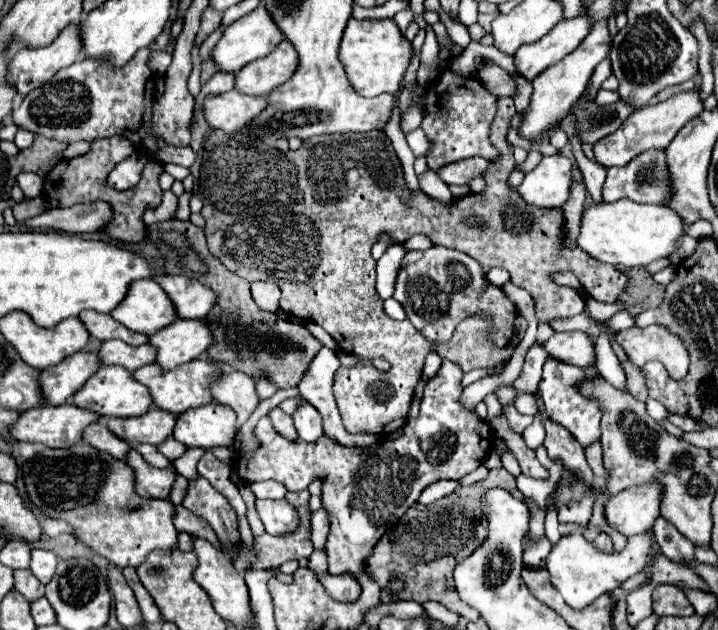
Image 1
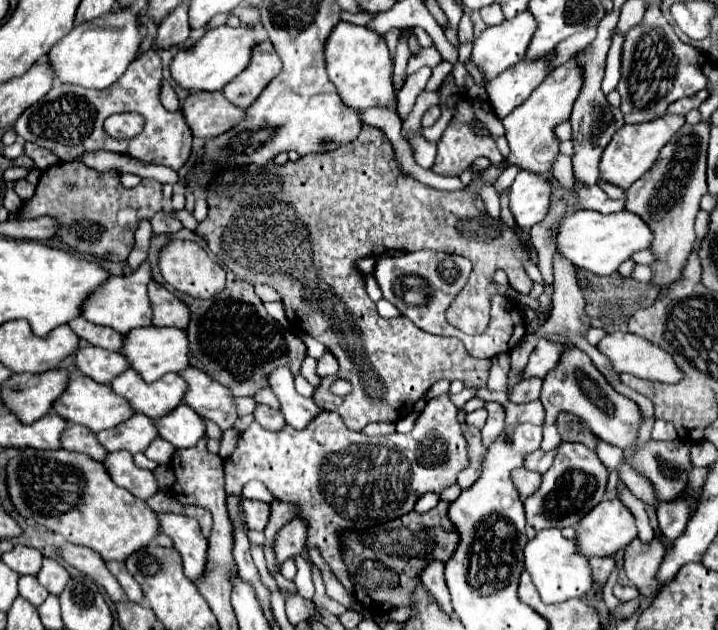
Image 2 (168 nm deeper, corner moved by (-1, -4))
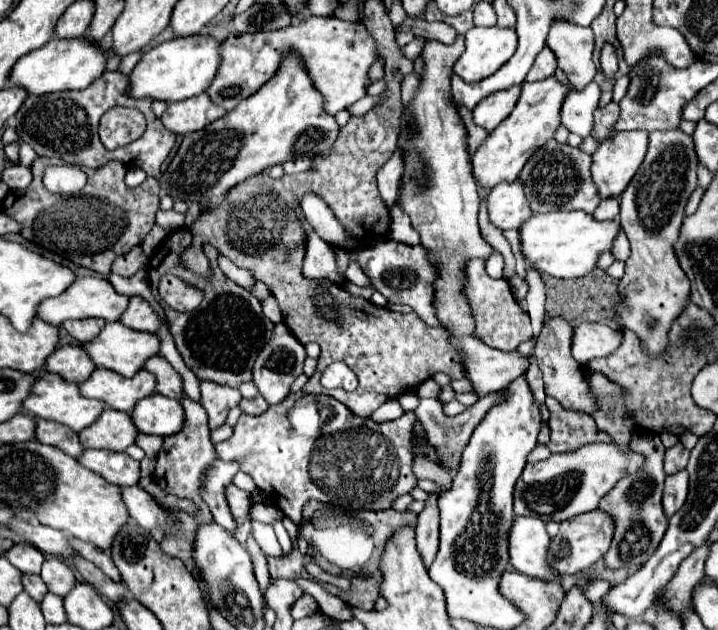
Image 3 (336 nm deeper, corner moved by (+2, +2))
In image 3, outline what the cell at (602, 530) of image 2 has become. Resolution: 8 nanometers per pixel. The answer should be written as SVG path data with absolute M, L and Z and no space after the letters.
M596 508L588 514L580 514L572 518L570 522L560 522L560 532L556 538L552 538L550 550L548 550L548 560L554 568L560 570L560 574L576 574L588 570L596 560L600 560L612 542L612 530L614 522L610 514L604 514L604 510Z

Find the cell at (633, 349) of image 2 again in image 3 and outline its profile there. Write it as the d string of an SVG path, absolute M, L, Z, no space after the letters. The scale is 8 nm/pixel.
M580 324L574 328L572 356L580 364L588 364L592 358L606 358L618 350L624 340L622 330L610 328L606 324Z

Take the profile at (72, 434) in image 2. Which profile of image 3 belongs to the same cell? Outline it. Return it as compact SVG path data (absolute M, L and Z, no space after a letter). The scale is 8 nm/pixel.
M38 420L36 440L40 440L42 444L56 446L74 458L78 458L84 452L84 446L80 444L78 434L74 430L68 430L68 426L60 426L58 422Z

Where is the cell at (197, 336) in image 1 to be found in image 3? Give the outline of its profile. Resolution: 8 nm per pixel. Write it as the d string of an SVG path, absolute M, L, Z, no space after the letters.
M108 322L100 336L96 336L92 342L82 344L84 350L92 356L94 364L98 368L110 368L126 378L132 378L132 374L138 374L138 370L144 368L144 362L152 356L160 354L160 338L152 332L138 332L138 330L128 330L120 322Z

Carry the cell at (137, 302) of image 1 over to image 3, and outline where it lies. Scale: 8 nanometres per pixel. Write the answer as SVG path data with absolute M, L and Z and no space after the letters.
M86 276L78 278L68 290L64 290L64 294L40 302L38 318L54 326L60 326L64 320L84 320L84 318L104 318L106 322L116 322L120 320L120 314L124 314L124 310L128 308L128 302L130 298L118 294L110 284L110 280L102 276Z

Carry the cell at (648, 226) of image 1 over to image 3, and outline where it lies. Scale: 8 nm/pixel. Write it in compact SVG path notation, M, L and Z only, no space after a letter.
M558 210L534 214L520 226L520 248L528 264L554 278L580 278L596 268L600 254L610 252L620 232L618 220L596 220L584 210Z

